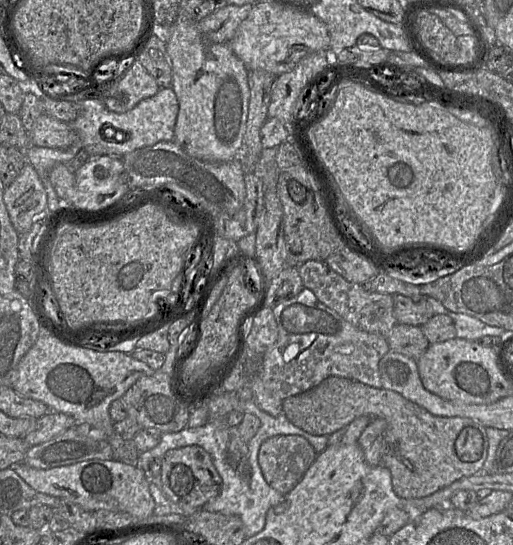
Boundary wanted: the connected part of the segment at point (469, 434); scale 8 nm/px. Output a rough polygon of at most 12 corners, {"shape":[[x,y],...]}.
{"shape":[[330,376],[284,399],[292,424],[330,436],[384,419],[395,494],[430,496],[477,474],[485,427],[393,390]]}

